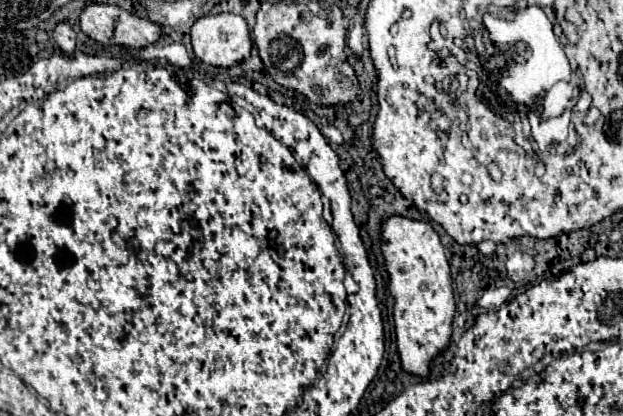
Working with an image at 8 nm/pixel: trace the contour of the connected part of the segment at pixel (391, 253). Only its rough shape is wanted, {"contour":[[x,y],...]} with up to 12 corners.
{"contour":[[390,217],[382,253],[402,369],[428,375],[456,313],[430,223]]}

